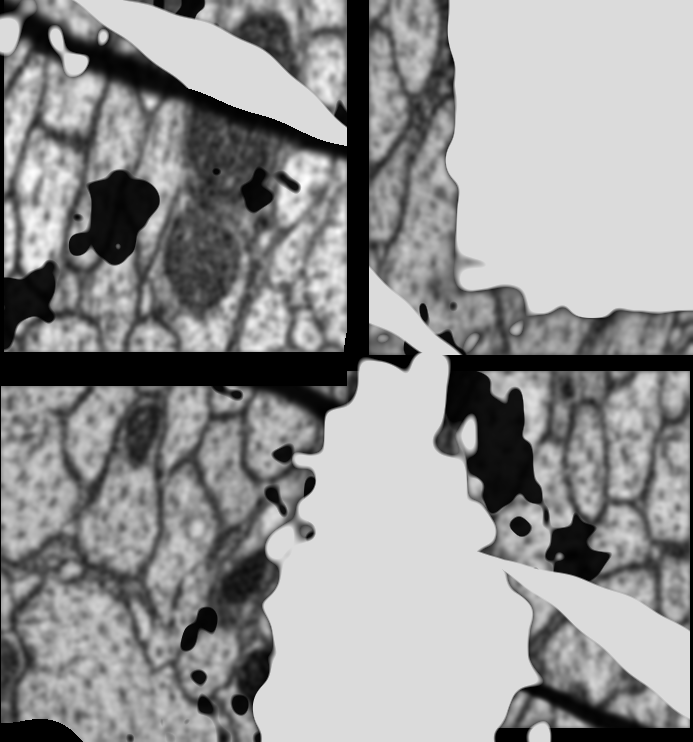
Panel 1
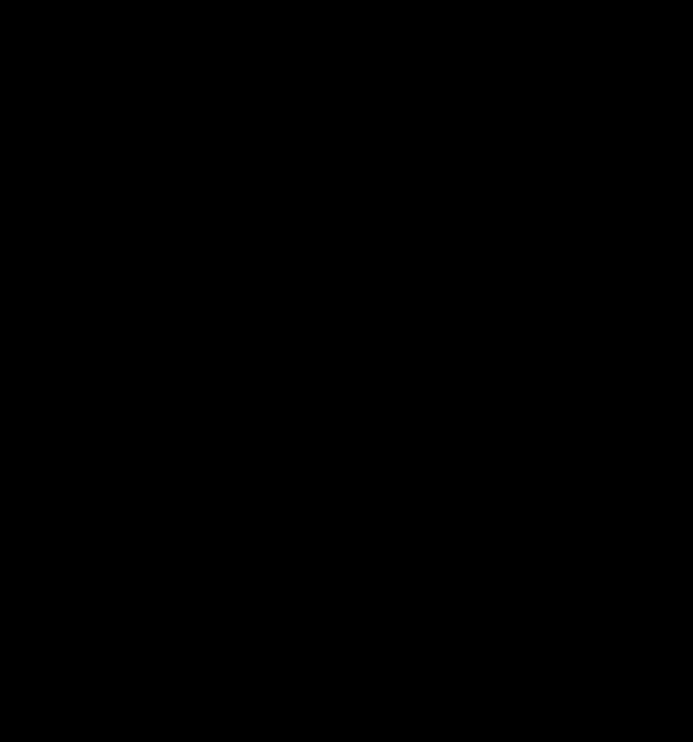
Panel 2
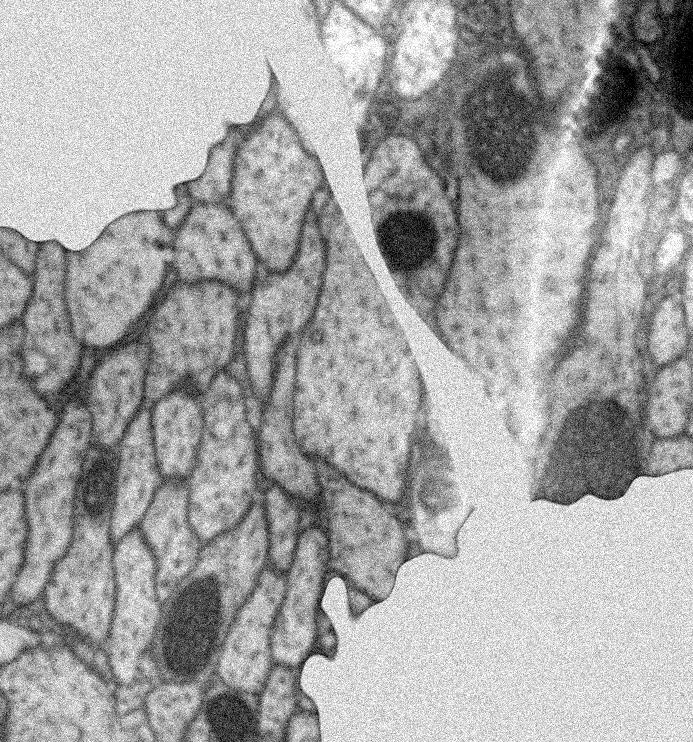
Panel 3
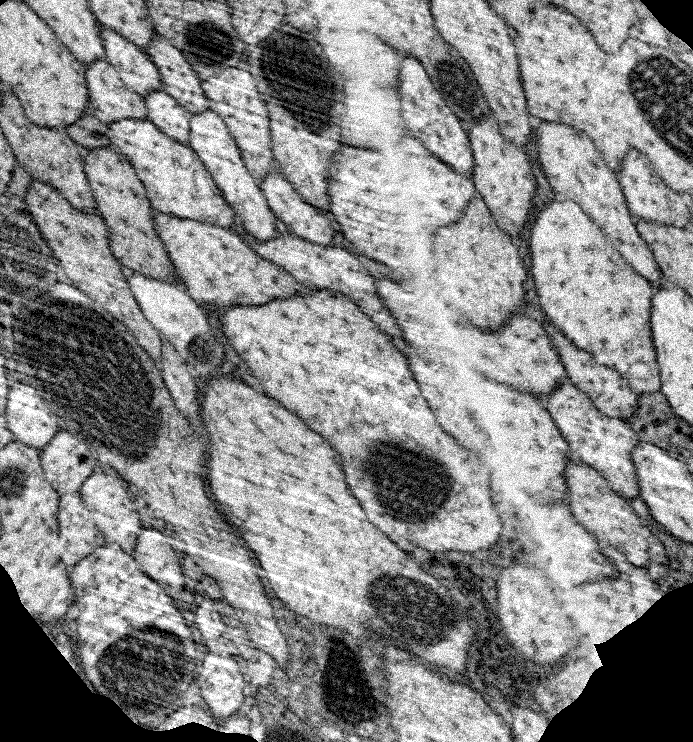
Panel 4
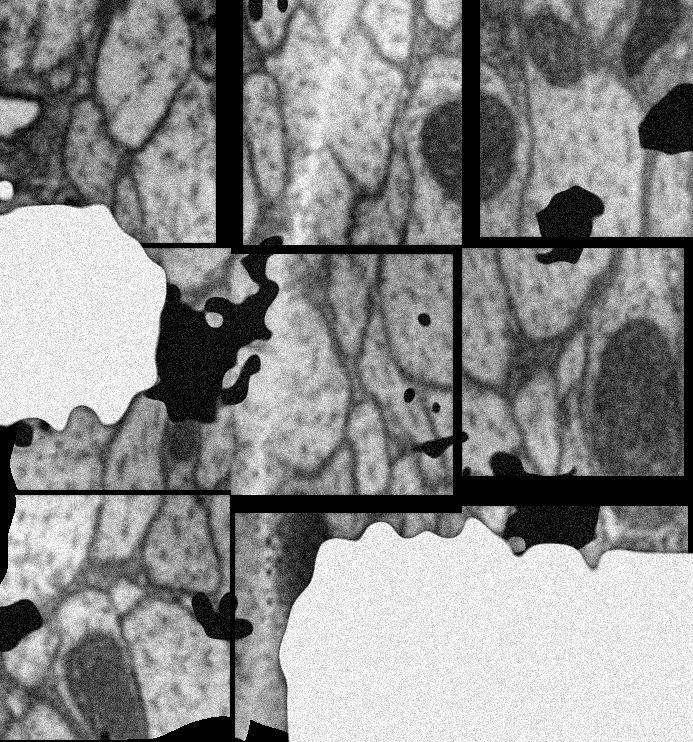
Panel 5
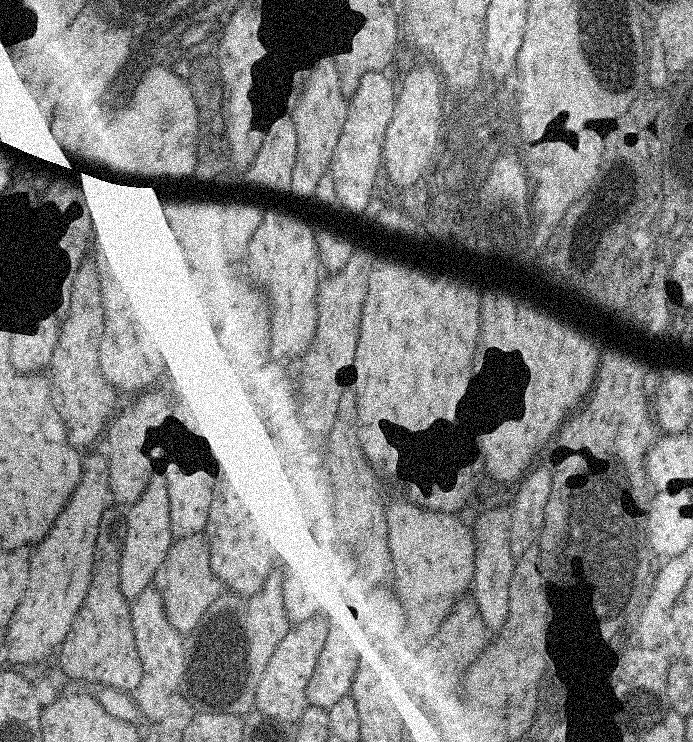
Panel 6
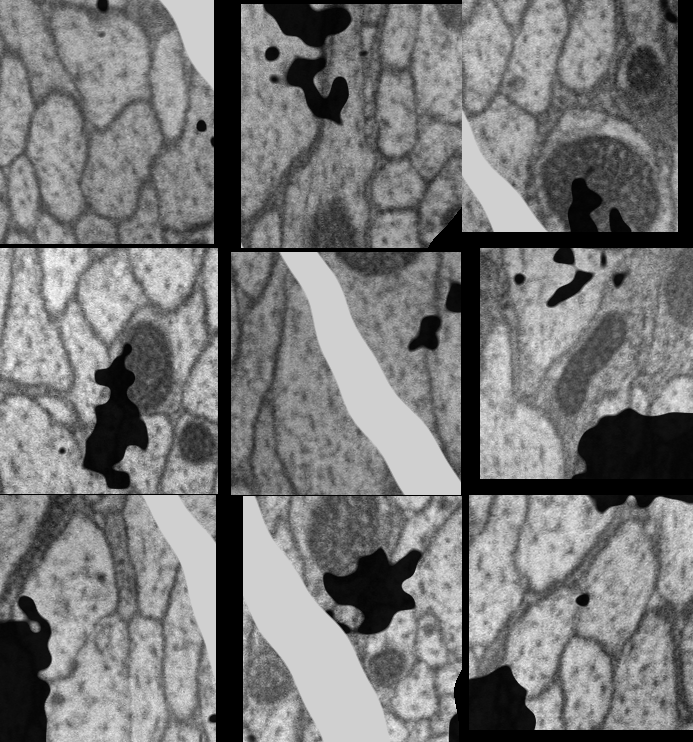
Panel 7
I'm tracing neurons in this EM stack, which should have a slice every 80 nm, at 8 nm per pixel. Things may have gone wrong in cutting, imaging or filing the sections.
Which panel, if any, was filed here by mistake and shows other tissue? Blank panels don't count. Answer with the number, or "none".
none

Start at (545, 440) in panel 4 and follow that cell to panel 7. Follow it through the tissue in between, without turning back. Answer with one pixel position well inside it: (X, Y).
(496, 145)

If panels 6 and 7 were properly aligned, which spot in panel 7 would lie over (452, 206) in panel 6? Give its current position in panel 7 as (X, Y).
(642, 89)

